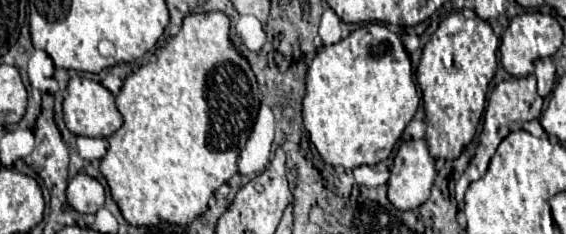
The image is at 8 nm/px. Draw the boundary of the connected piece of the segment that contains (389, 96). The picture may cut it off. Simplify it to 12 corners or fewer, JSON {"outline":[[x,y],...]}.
{"outline":[[387,26],[323,46],[303,122],[327,164],[385,160],[419,106]]}

